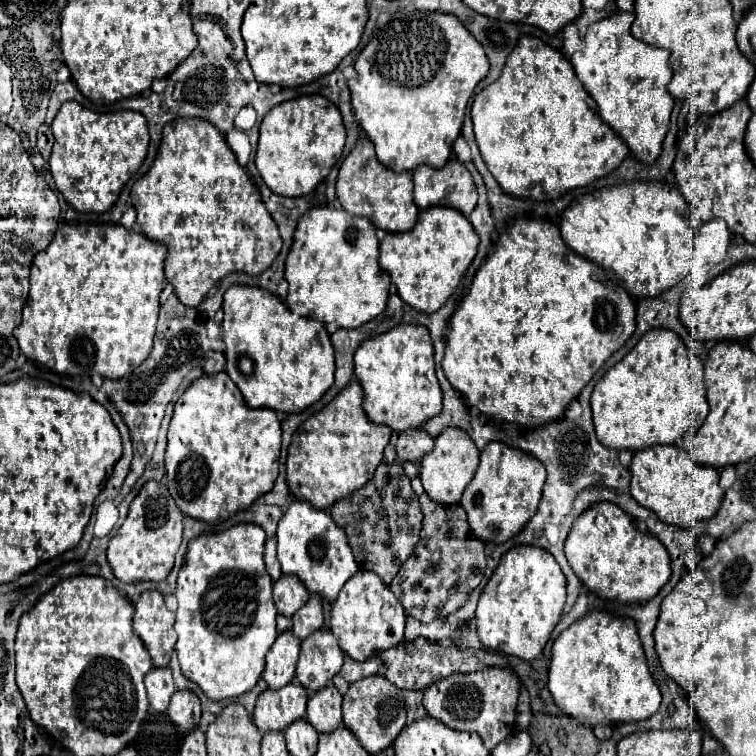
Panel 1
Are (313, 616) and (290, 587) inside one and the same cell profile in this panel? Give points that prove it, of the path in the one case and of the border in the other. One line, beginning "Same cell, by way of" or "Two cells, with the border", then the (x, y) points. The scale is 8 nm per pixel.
Two cells, with the border (291, 618), (293, 617), (293, 614), (295, 614), (295, 612), (298, 612), (307, 603), (307, 600), (309, 599), (309, 596), (311, 594)

